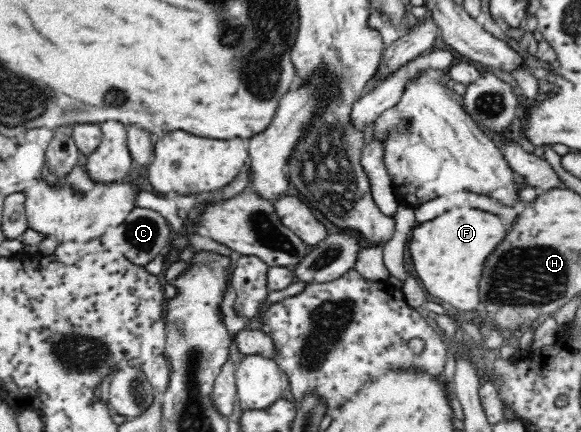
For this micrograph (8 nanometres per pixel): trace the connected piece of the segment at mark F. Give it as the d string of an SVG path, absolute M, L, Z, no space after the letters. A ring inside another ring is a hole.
M478 209L448 211L414 227L407 249L428 298L456 314L476 309L479 306L478 281L484 259L494 251L504 235L506 229L495 214Z

